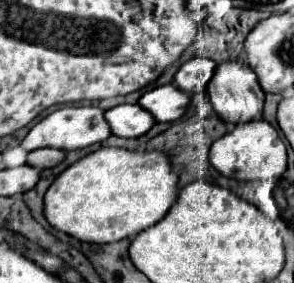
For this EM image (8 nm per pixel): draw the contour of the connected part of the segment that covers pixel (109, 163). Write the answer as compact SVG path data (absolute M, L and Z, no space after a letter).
M100 148L66 168L44 194L48 224L80 242L110 244L154 226L174 204L178 176L162 152Z

